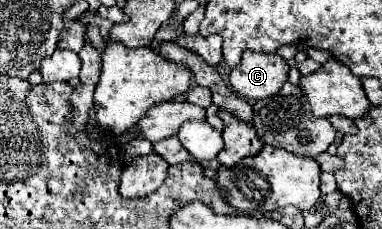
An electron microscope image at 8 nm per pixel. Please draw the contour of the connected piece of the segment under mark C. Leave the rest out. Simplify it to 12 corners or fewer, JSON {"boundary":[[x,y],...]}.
{"boundary":[[244,51],[230,85],[244,99],[276,95],[288,81],[280,55]]}

